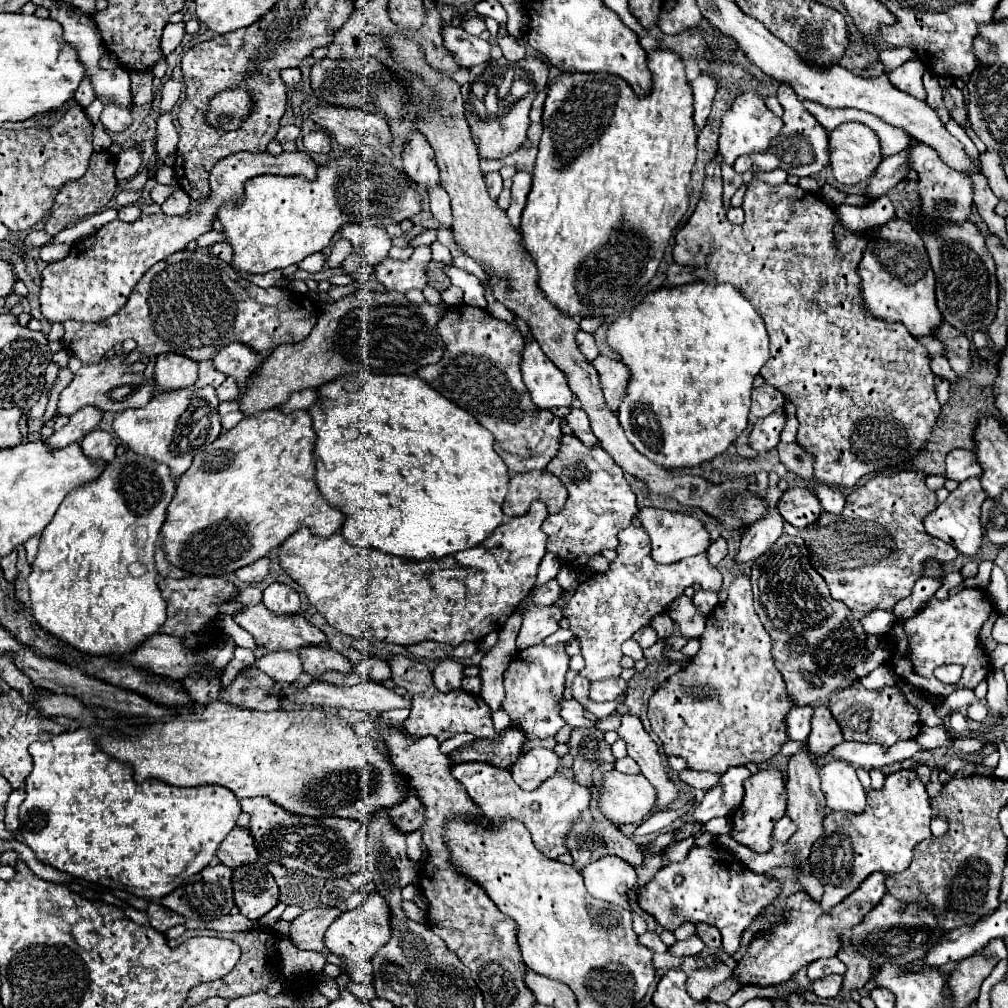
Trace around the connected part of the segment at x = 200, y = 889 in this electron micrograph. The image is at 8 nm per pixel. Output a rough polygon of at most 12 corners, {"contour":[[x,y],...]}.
{"contour":[[206,866],[162,906],[196,920],[234,906],[232,868]]}

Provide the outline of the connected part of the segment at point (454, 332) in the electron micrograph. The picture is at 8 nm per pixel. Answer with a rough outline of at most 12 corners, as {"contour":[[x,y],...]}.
{"contour":[[446,310],[430,388],[494,436],[510,474],[546,470],[562,420],[534,408],[516,324]]}

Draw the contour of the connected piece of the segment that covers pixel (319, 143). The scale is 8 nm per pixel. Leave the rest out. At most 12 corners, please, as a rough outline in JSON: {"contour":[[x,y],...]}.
{"contour":[[310,132],[304,136],[306,152],[330,152],[330,134]]}

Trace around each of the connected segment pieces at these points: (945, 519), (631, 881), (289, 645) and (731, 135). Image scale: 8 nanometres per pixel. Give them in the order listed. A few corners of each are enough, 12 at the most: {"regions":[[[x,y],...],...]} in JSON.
{"regions":[[[978,476],[960,482],[924,528],[974,558],[984,540]],[[620,856],[582,870],[586,890],[622,908],[636,870]],[[262,602],[234,622],[268,650],[326,644],[306,616],[274,616]],[[758,92],[738,96],[722,116],[718,152],[766,152],[782,120]]]}

